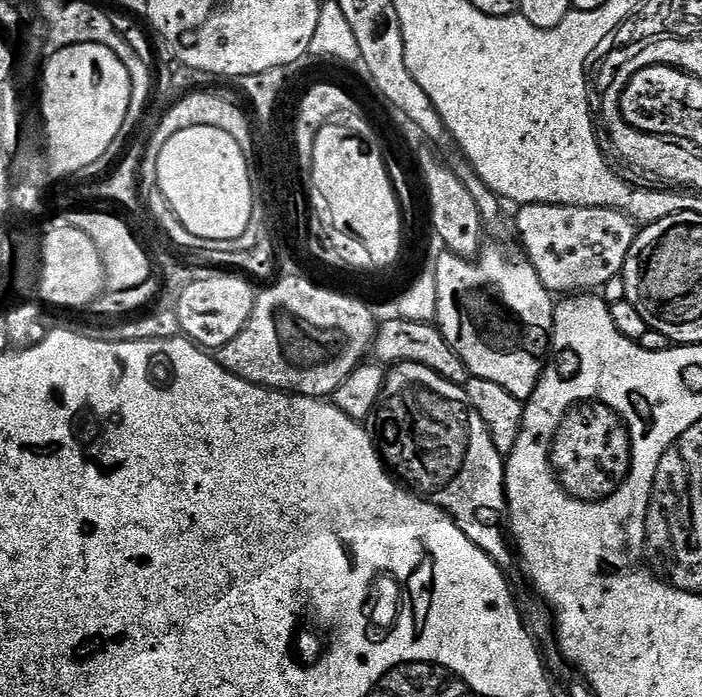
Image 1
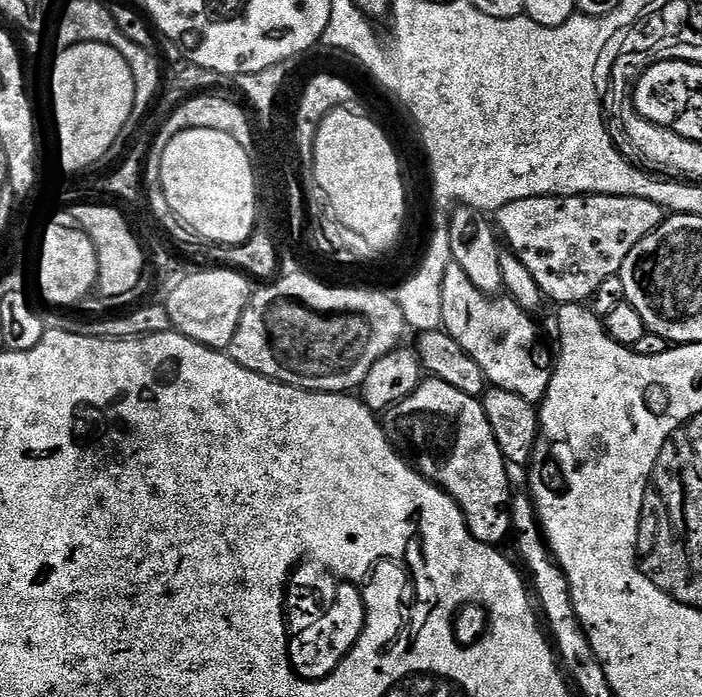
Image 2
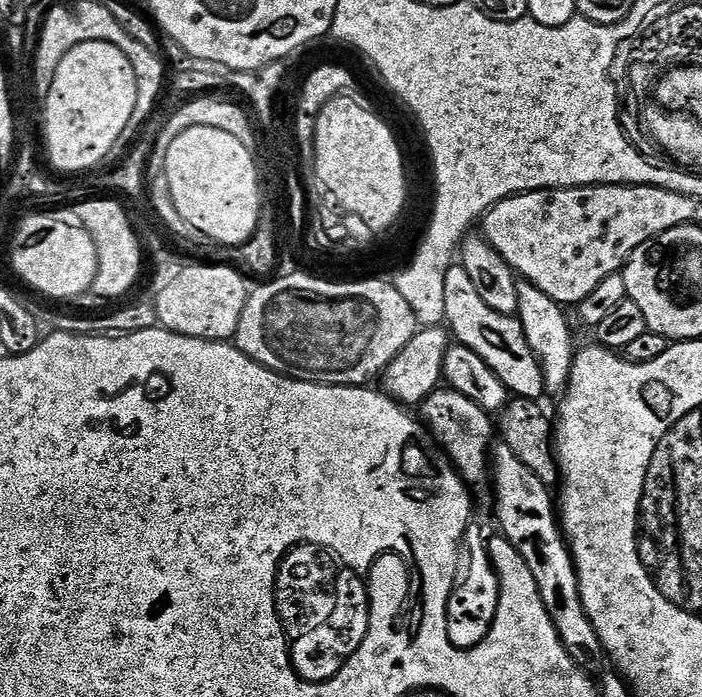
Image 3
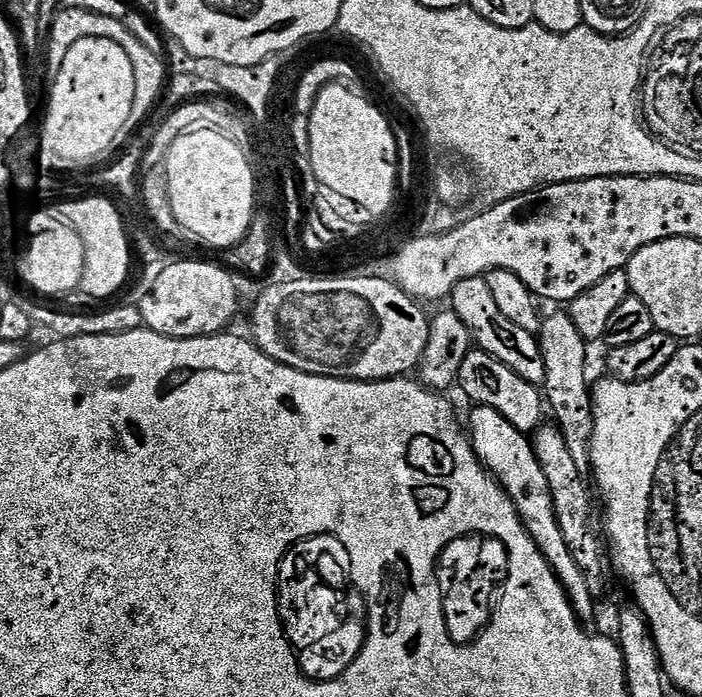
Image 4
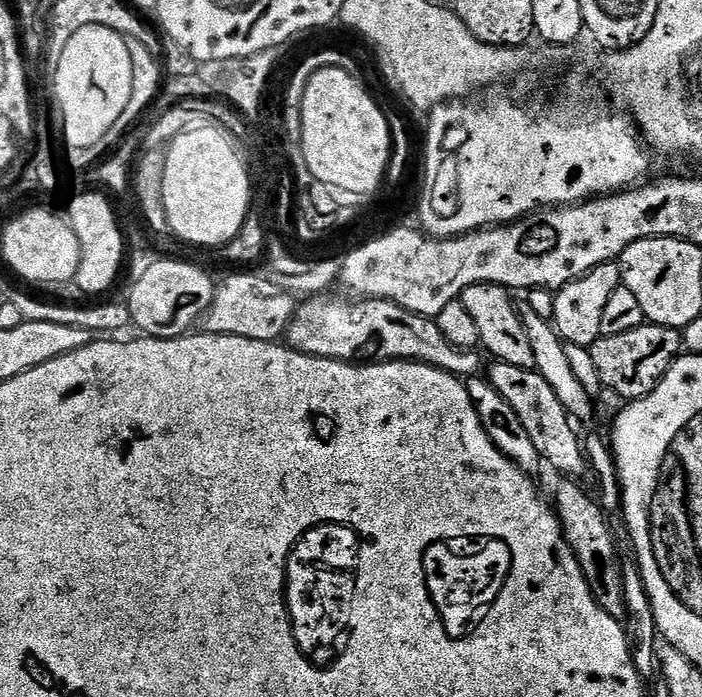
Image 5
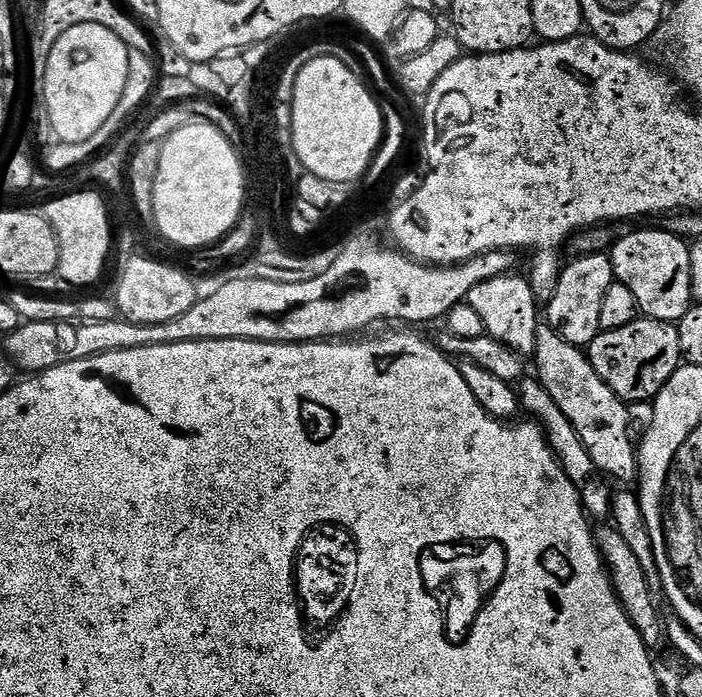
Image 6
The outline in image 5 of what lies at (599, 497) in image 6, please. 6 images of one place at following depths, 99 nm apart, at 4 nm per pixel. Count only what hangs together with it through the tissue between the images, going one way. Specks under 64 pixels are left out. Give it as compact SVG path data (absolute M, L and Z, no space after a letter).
M492 362L489 368L487 365L486 379L517 412L522 426L526 426L526 434L530 434L530 439L534 441L534 450L538 450L541 461L547 467L549 464L554 471L562 472L560 474L566 478L581 478L580 476L589 475L586 448L582 440L580 444L580 436L575 428L577 425L573 417L568 415L566 406L558 402L558 394L554 394L554 386L550 386L550 382L546 382L546 378L542 378L540 372L522 366Z

